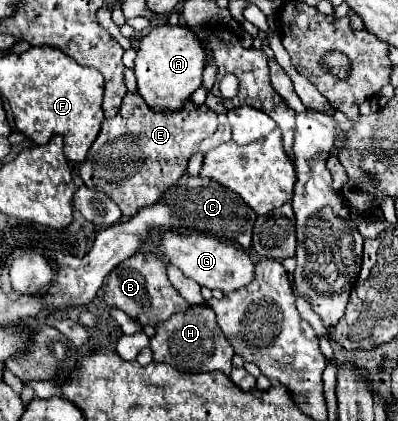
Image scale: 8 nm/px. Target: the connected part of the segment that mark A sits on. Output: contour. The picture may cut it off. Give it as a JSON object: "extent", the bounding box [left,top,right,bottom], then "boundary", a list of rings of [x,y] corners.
{"extent":[135,24,205,110],"boundary":[[[163,24],[141,38],[135,58],[137,90],[153,110],[177,110],[201,86],[205,68],[205,48],[187,26]]]}

